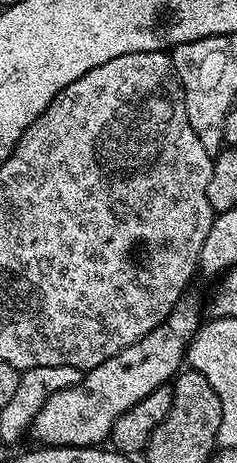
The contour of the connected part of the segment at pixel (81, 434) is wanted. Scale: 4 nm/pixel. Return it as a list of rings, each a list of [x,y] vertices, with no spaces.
[[[181,299],[174,310],[162,322],[157,323],[156,328],[146,333],[146,337],[134,341],[134,345],[122,349],[114,357],[102,361],[102,365],[98,365],[93,371],[87,372],[78,386],[63,387],[58,393],[50,396],[46,405],[38,409],[38,417],[34,417],[30,428],[31,438],[36,438],[35,442],[42,447],[94,447],[103,444],[112,434],[114,421],[118,421],[118,417],[122,417],[126,409],[138,405],[138,401],[154,393],[154,389],[171,384],[174,376],[181,370],[188,345],[195,339],[196,332],[202,326],[200,311],[190,299]]]

